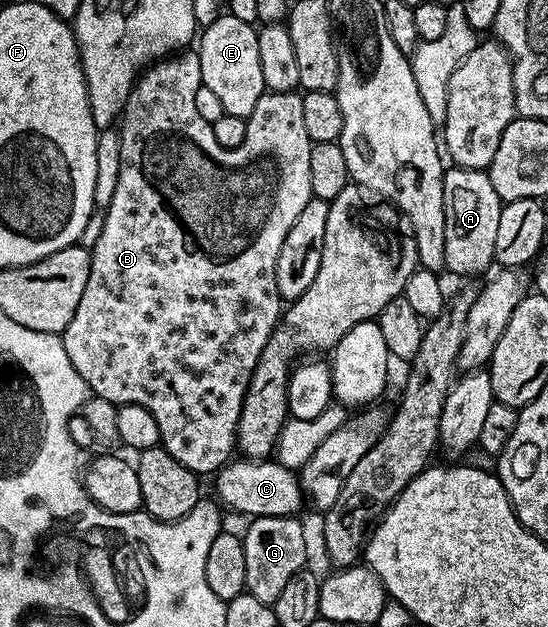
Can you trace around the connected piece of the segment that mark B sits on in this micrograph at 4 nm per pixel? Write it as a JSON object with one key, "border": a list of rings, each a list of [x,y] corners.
{"border":[[[179,52],[153,63],[135,82],[134,90],[128,96],[120,115],[119,180],[116,182],[111,204],[104,210],[104,232],[100,232],[100,236],[93,239],[84,296],[80,296],[80,304],[76,304],[76,312],[60,337],[68,352],[68,360],[72,360],[72,368],[80,372],[87,387],[97,397],[118,406],[140,404],[148,408],[148,412],[156,416],[156,424],[162,437],[162,449],[176,456],[176,460],[180,460],[184,468],[196,475],[205,476],[221,470],[235,453],[240,410],[248,392],[248,384],[252,380],[252,372],[284,313],[284,300],[278,295],[276,288],[276,264],[280,260],[280,248],[284,248],[284,236],[288,236],[292,224],[296,224],[296,216],[300,216],[304,204],[308,204],[312,197],[308,180],[308,156],[312,143],[304,128],[302,94],[267,92],[250,113],[244,144],[231,150],[220,148],[220,144],[216,144],[212,123],[204,120],[200,112],[196,112],[196,92],[199,85],[198,55],[194,52]]]}

